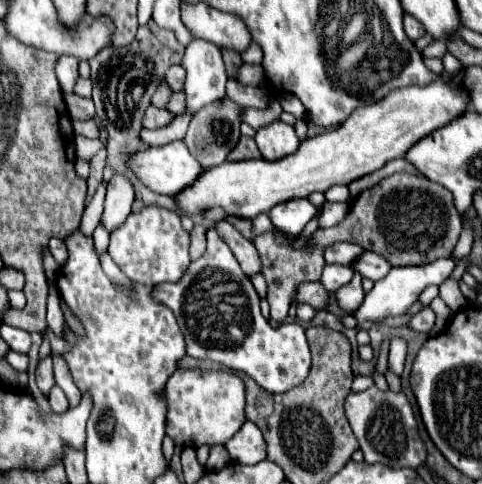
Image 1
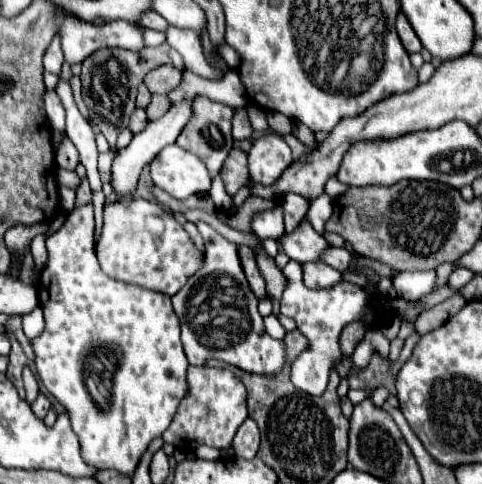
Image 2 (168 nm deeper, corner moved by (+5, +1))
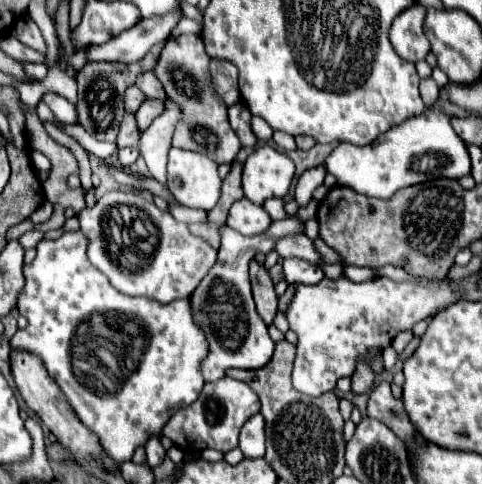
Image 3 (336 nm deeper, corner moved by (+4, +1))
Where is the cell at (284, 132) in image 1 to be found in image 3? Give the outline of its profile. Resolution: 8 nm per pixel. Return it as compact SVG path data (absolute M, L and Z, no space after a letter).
M264 144L256 148L242 170L242 188L248 200L262 204L266 198L282 198L292 182L294 162L284 152Z

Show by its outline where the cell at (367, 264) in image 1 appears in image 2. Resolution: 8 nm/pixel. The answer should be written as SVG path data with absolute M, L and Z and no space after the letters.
M329 246L329 248L321 254L319 260L325 262L327 266L339 270L339 272L347 270L349 264L351 264L351 256L349 256L349 252L347 252L345 248L333 248L333 246Z

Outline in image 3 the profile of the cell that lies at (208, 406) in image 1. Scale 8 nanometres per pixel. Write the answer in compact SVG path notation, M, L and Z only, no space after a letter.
M224 376L216 382L206 382L200 398L190 406L180 408L174 414L174 418L168 420L168 426L164 426L162 434L168 436L178 448L186 452L200 452L204 448L228 452L238 446L238 434L242 424L258 410L260 410L260 402L254 390L240 380Z

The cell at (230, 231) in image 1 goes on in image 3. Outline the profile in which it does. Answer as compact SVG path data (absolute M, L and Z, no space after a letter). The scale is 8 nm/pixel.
M256 260L250 262L250 282L258 314L266 324L272 324L272 318L278 310L278 298L274 294L274 284L270 280L270 274Z

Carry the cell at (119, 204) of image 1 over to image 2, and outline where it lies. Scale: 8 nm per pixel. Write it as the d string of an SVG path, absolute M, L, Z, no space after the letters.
M191 104L173 106L165 116L161 116L161 118L149 122L147 128L145 128L141 134L135 134L133 140L131 140L131 144L129 144L127 148L123 148L123 150L117 152L117 158L115 158L115 162L113 162L113 180L111 180L111 184L113 184L113 188L115 188L115 192L117 192L119 196L127 196L129 192L135 190L143 166L147 166L165 146L175 144L175 140L177 140L177 136L181 134L181 130L183 130L185 122L189 120L189 116L191 116Z

